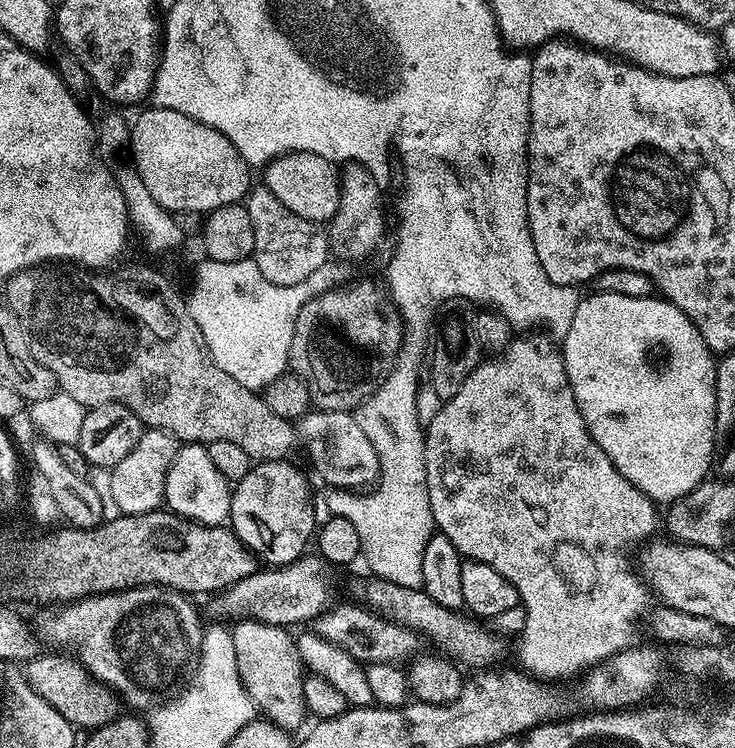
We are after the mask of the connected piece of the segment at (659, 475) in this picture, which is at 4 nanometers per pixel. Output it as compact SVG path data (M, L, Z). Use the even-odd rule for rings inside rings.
M597 291L596 296L585 295L581 299L578 310L574 314L574 322L570 322L570 330L562 338L562 351L564 353L564 365L570 386L574 390L574 398L578 402L578 410L598 446L614 462L616 469L637 488L642 490L653 502L659 502L664 506L671 505L674 500L681 500L690 490L694 490L706 479L714 464L716 451L716 374L718 371L714 353L708 349L702 334L678 310L668 299L657 298L655 295L634 298L623 294L614 294Z

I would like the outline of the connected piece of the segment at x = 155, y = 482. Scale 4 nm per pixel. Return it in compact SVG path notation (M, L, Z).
M160 428L145 429L139 438L136 446L131 450L130 454L120 460L118 464L110 470L110 480L108 482L109 499L116 504L116 510L121 515L136 515L138 513L150 513L157 511L165 501L165 482L167 482L167 474L169 468L178 452L180 442L176 437L168 432L162 431Z

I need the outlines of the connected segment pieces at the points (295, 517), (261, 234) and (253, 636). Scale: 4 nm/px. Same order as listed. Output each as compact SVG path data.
M288 460L253 463L246 478L235 481L232 488L230 527L257 561L268 566L299 560L318 528L312 488L307 478L291 464Z
M255 185L245 197L244 205L254 229L252 259L267 281L282 286L302 282L329 259L329 237L323 231L321 233L313 221L294 214L282 205L267 185Z
M253 618L241 621L231 631L239 680L267 719L279 728L294 732L308 714L303 696L305 673L296 639L283 625L262 623Z

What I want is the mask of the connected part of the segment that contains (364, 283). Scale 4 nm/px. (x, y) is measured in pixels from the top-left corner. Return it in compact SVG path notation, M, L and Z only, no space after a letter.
M355 280L327 288L306 302L298 314L298 322L294 322L294 338L288 355L291 371L304 380L309 388L311 403L326 412L359 409L394 371L400 347L404 344L404 319L400 317L387 287L372 280Z

